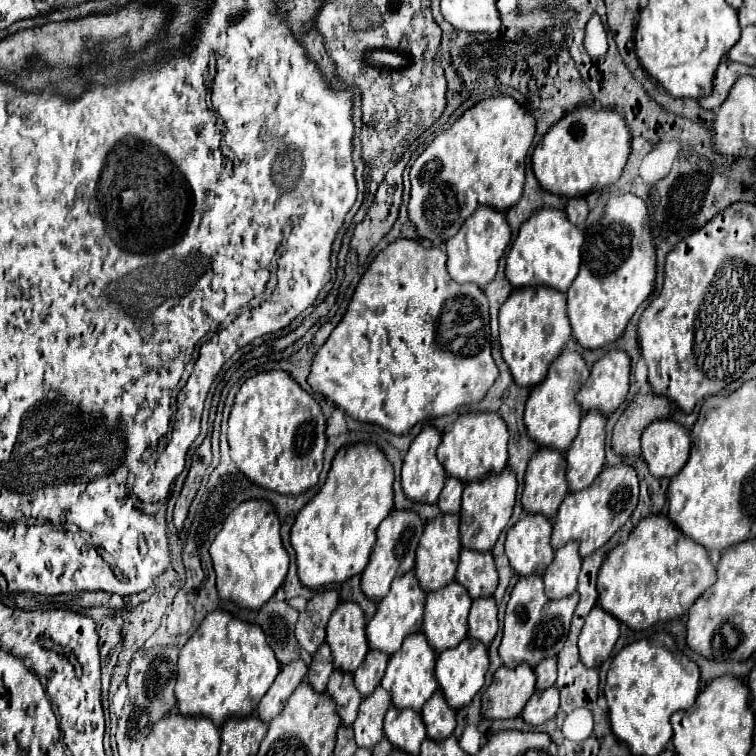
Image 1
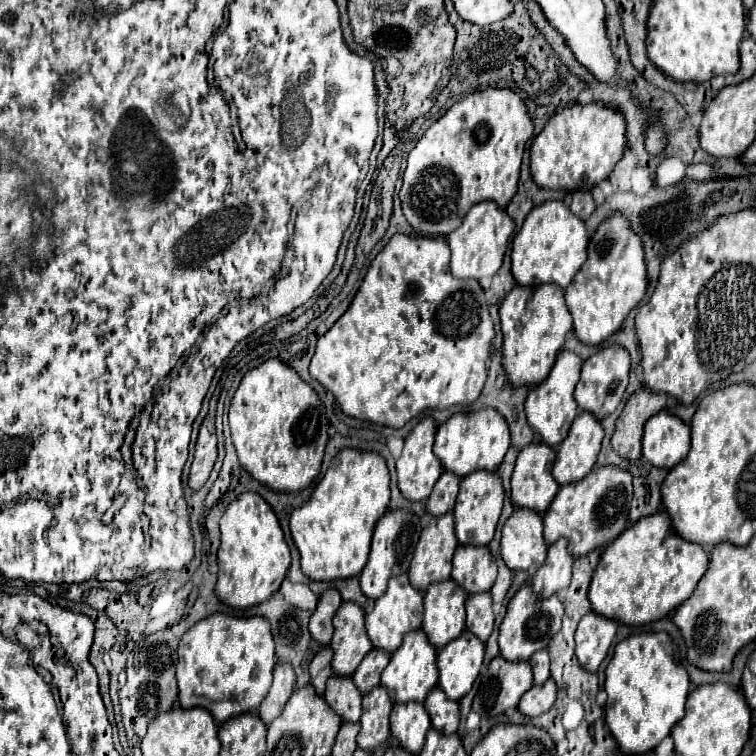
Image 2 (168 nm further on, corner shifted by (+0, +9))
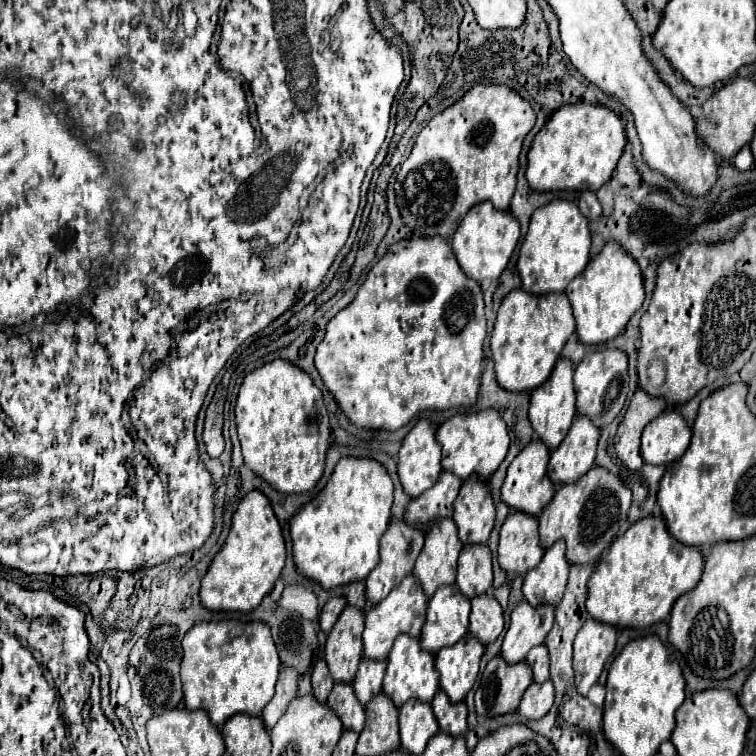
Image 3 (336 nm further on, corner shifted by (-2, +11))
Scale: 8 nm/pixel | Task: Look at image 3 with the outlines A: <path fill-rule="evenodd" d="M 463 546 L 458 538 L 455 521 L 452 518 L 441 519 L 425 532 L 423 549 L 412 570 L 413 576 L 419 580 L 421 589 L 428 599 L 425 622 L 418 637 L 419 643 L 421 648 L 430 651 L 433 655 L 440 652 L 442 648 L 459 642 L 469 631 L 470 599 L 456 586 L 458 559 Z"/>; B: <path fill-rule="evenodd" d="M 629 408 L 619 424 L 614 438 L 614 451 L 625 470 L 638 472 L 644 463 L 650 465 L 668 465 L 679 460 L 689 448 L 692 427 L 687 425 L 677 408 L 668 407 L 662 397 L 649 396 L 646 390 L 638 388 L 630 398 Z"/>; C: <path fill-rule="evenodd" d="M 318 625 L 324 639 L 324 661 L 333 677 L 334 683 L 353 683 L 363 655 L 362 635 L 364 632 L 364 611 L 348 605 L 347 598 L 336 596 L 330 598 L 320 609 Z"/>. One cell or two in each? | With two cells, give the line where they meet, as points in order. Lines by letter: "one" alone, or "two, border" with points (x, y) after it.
A: two, border (455, 583), (441, 585), (428, 599)
B: two, border (668, 407), (659, 413), (641, 432), (639, 453), (644, 462)
C: two, border (347, 604), (336, 620), (325, 636)

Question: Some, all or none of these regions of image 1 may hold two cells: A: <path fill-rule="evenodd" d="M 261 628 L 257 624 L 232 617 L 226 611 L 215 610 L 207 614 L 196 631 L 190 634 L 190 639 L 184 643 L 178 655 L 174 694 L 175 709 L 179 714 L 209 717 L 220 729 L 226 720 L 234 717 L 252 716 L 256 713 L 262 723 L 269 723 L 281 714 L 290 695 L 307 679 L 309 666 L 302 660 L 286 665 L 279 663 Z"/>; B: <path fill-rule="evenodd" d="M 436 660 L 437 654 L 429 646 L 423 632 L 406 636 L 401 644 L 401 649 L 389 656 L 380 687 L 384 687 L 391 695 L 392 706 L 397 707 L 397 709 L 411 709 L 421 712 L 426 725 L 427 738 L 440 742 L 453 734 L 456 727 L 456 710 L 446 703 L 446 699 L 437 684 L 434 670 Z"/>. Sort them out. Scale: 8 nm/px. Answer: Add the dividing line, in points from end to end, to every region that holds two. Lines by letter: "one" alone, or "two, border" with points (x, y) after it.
A: two, border (282, 665), (274, 680), (256, 704), (255, 712)
B: two, border (439, 689), (423, 704), (421, 711)

